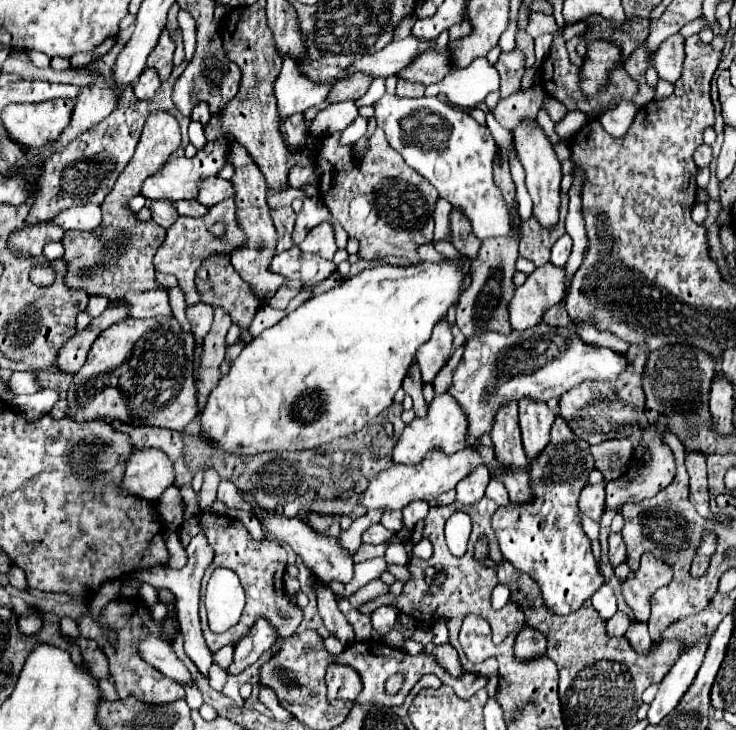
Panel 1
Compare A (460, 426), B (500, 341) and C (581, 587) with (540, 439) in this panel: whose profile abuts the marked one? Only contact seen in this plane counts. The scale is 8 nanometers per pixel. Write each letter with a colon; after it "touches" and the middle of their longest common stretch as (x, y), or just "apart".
A: apart
B: touches (532, 399)
C: touches (548, 440)

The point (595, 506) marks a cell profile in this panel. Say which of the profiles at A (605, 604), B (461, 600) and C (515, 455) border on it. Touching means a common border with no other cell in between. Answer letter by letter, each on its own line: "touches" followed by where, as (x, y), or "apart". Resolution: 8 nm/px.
A: apart
B: apart
C: apart

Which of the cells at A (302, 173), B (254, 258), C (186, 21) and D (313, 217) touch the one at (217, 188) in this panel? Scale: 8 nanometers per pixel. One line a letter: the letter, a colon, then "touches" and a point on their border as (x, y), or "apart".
A: apart
B: touches (233, 188)
C: apart
D: apart

